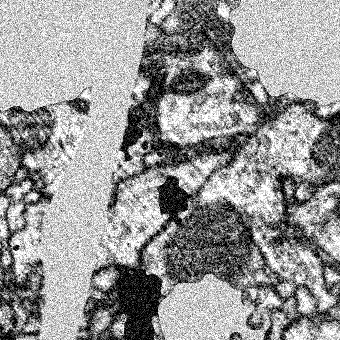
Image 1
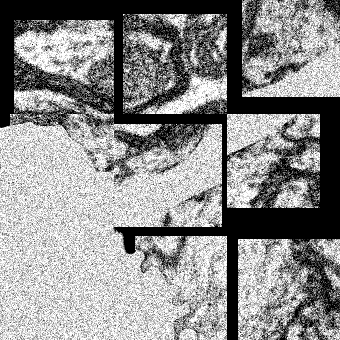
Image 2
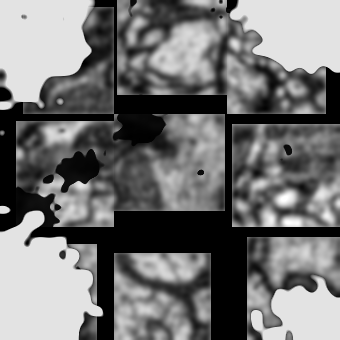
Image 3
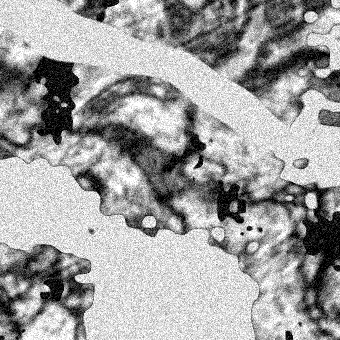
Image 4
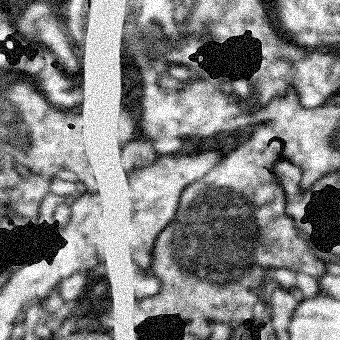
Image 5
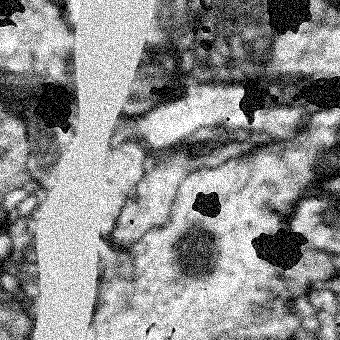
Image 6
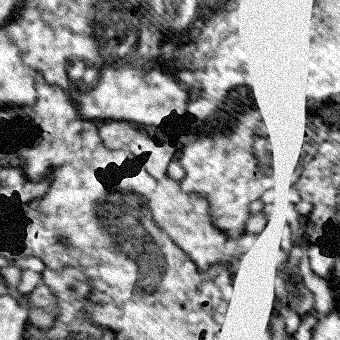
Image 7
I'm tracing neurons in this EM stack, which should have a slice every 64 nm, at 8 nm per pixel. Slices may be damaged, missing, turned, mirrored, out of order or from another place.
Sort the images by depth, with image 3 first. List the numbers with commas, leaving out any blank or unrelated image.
3, 4, 5, 1, 7, 6, 2

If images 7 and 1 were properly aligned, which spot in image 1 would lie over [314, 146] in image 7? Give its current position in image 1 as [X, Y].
[16, 126]

